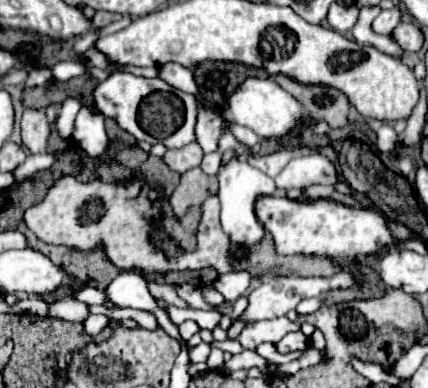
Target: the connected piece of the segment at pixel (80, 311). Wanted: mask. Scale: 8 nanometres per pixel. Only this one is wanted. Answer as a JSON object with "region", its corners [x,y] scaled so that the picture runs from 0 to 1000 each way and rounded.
{"region":[[[124,776],[114,781],[114,812],[147,822],[147,827],[185,827],[203,817],[203,786],[185,781],[185,776]]]}

